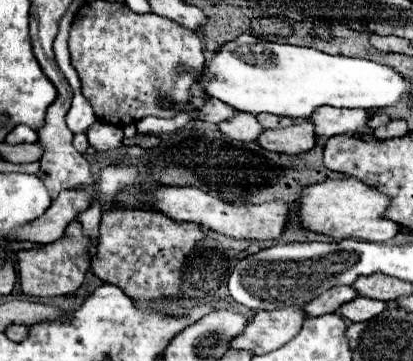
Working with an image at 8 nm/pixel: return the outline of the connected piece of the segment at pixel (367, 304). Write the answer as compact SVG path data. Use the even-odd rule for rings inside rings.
M355 297L355 301L349 301L349 305L343 305L339 311L345 319L353 323L361 323L383 313L385 307L387 307L385 301L375 301L371 297Z

